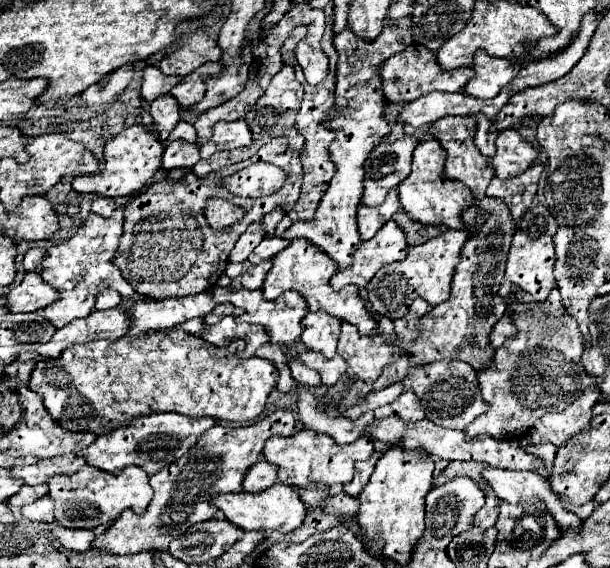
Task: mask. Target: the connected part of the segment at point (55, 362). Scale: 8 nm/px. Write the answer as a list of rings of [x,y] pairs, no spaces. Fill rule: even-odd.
[[[156,331],[140,335],[140,339],[118,339],[118,341],[96,341],[72,345],[58,359],[40,361],[28,387],[42,395],[44,407],[54,415],[56,421],[68,431],[92,431],[96,435],[108,433],[130,421],[148,413],[174,411],[190,417],[214,417],[232,423],[254,421],[266,405],[268,395],[276,387],[278,369],[260,357],[242,359],[228,347],[216,347],[206,343],[202,337],[188,335],[186,331]]]

